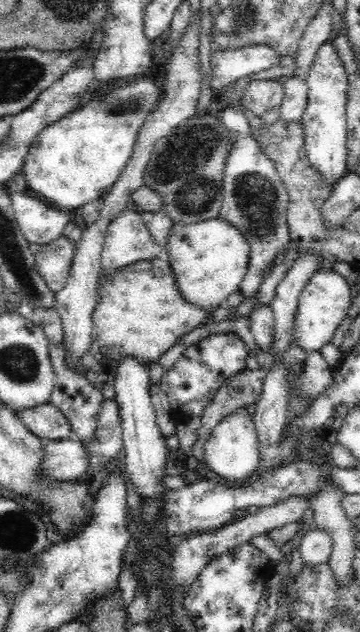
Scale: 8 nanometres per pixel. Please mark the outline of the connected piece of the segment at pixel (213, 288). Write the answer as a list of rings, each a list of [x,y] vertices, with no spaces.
[[[220,216],[182,225],[174,223],[174,233],[165,254],[178,278],[178,288],[192,304],[216,311],[240,283],[251,265],[250,244],[238,226]]]

